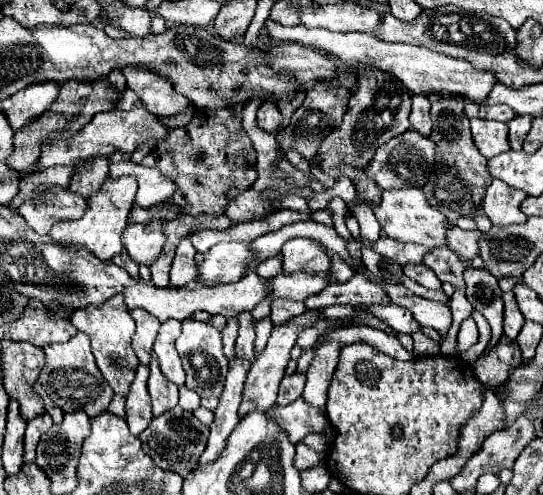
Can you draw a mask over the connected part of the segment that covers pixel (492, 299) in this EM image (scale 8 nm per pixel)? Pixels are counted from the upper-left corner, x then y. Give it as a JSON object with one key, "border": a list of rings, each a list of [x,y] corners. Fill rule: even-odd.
{"border":[[[466,269],[464,281],[466,281],[466,297],[472,303],[472,307],[488,319],[492,327],[490,345],[496,345],[502,335],[502,309],[504,309],[498,281],[486,269]]]}

